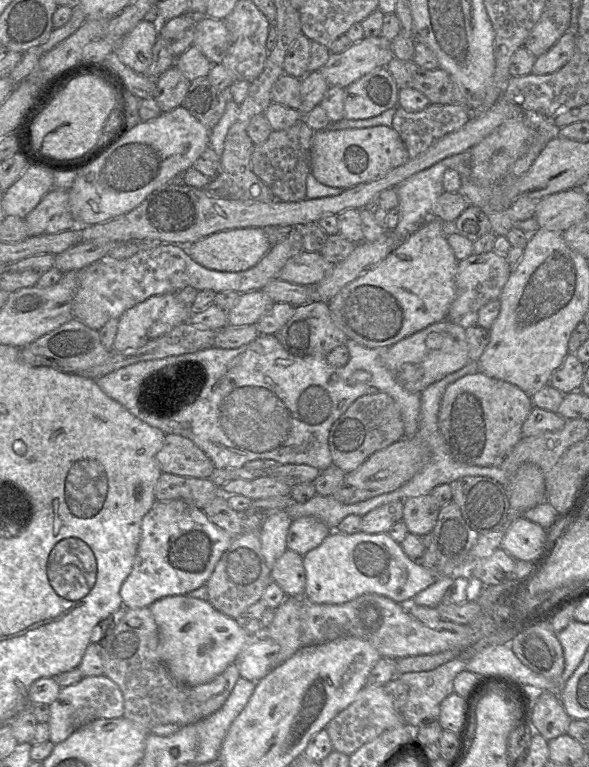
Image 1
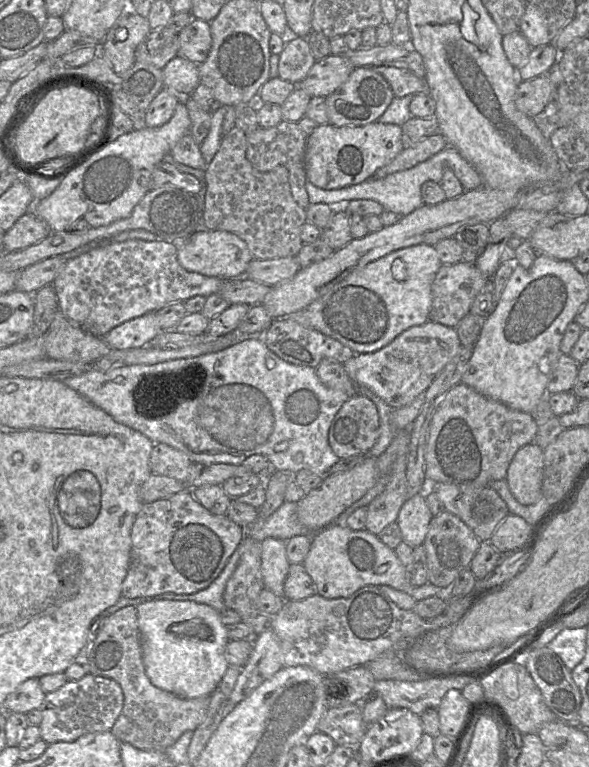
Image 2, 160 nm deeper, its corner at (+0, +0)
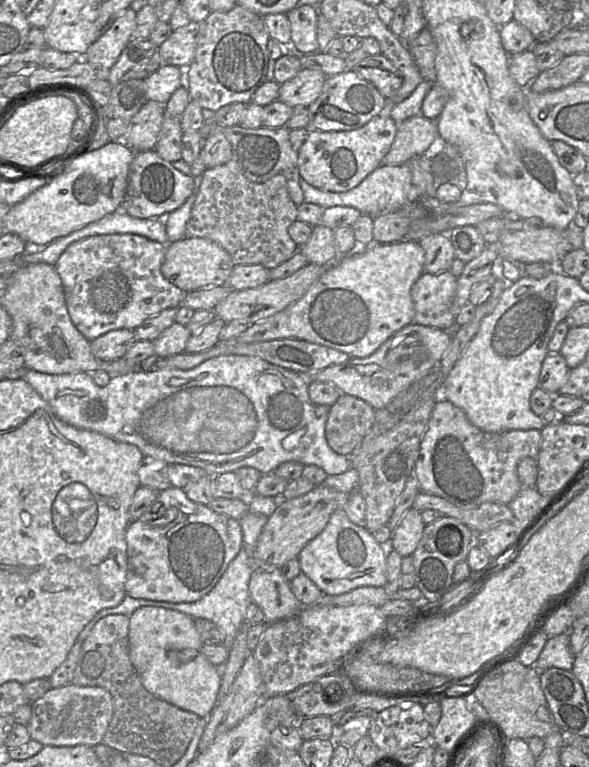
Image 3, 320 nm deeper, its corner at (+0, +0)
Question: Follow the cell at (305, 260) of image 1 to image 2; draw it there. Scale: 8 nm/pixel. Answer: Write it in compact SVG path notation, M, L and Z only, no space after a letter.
M295 256L267 260L252 259L243 277L272 287L293 277L300 268Z

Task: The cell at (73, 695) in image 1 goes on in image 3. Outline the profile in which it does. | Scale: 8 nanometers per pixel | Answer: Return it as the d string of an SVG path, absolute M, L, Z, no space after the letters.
M68 684L51 688L42 697L31 703L32 715L26 725L32 740L44 746L94 747L102 743L111 721L114 706L110 693L98 686Z

